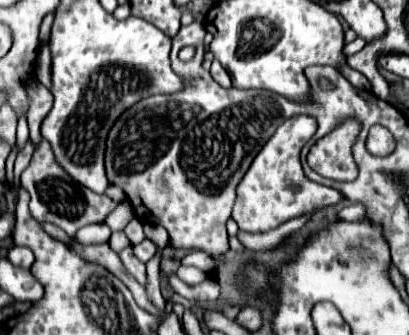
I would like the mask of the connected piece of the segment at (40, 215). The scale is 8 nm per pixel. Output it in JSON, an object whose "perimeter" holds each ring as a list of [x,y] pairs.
{"perimeter":[[[41,140],[31,164],[23,170],[21,174],[21,186],[27,188],[31,194],[29,200],[29,210],[39,222],[53,222],[59,228],[67,232],[67,236],[75,236],[75,232],[87,224],[97,224],[105,222],[105,218],[117,208],[117,202],[113,202],[107,194],[97,194],[81,184],[77,184],[59,164],[55,162],[51,144],[47,140]]]}

